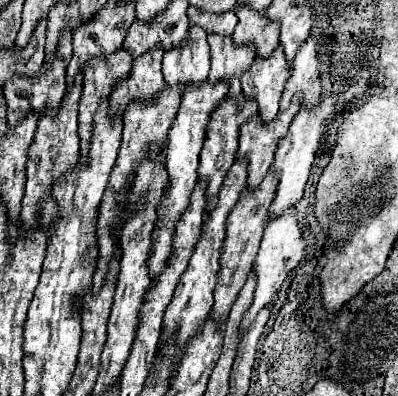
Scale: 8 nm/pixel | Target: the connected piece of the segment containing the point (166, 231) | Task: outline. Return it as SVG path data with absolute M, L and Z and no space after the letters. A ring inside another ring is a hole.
M204 82L204 86L200 86L200 90L188 90L188 94L182 94L182 104L180 104L176 122L172 124L172 134L170 134L168 146L166 146L168 186L162 194L162 200L158 206L158 222L152 232L152 250L150 250L150 258L148 258L148 272L150 272L152 282L156 282L160 278L170 256L174 254L172 244L174 244L176 224L180 222L182 214L190 206L190 196L196 186L196 166L200 162L200 152L202 152L204 140L206 140L206 128L210 124L212 112L224 100L224 94L226 94L224 86L208 86L208 82Z

